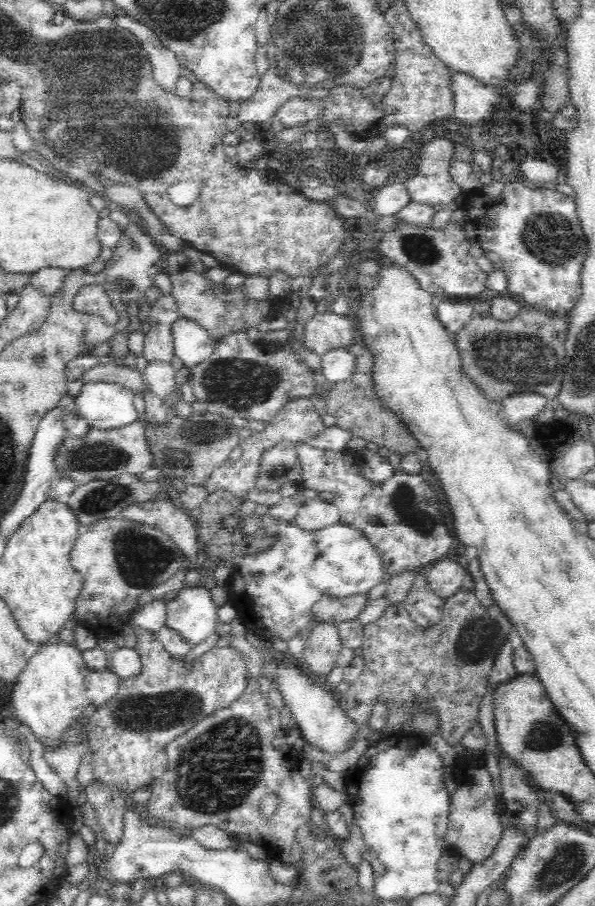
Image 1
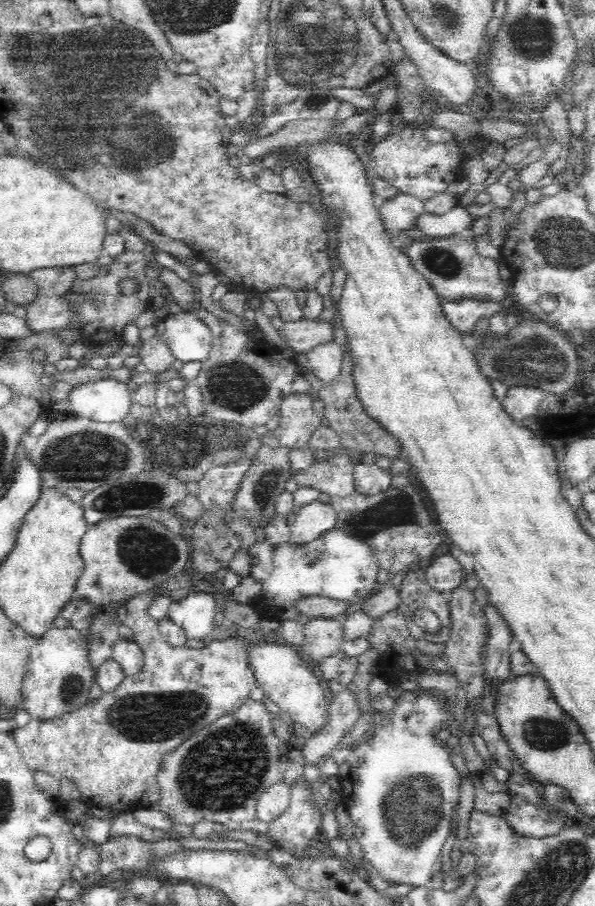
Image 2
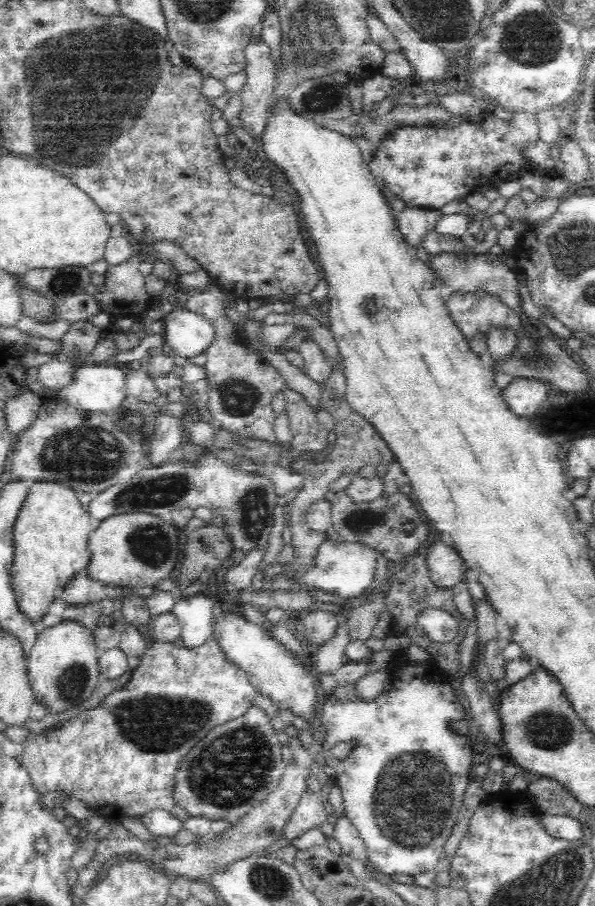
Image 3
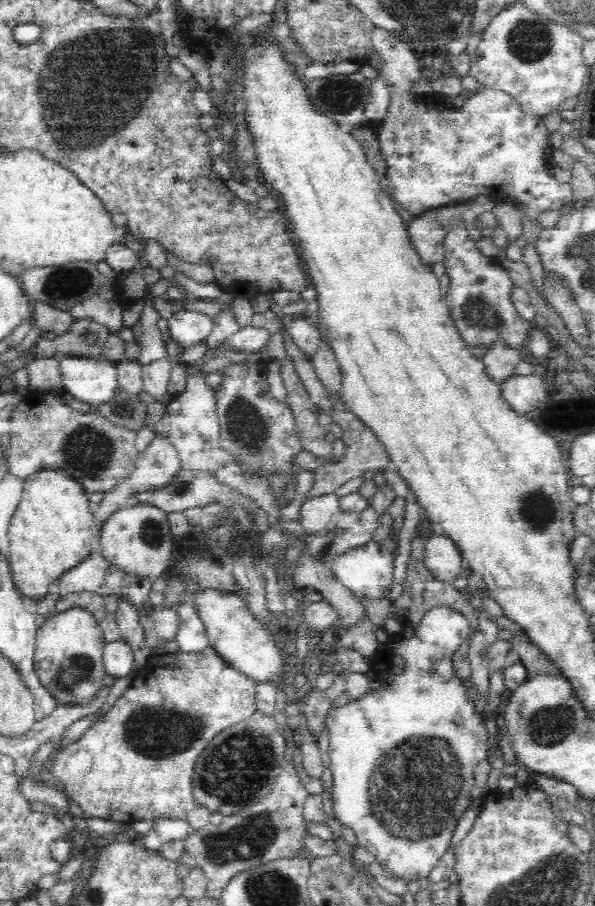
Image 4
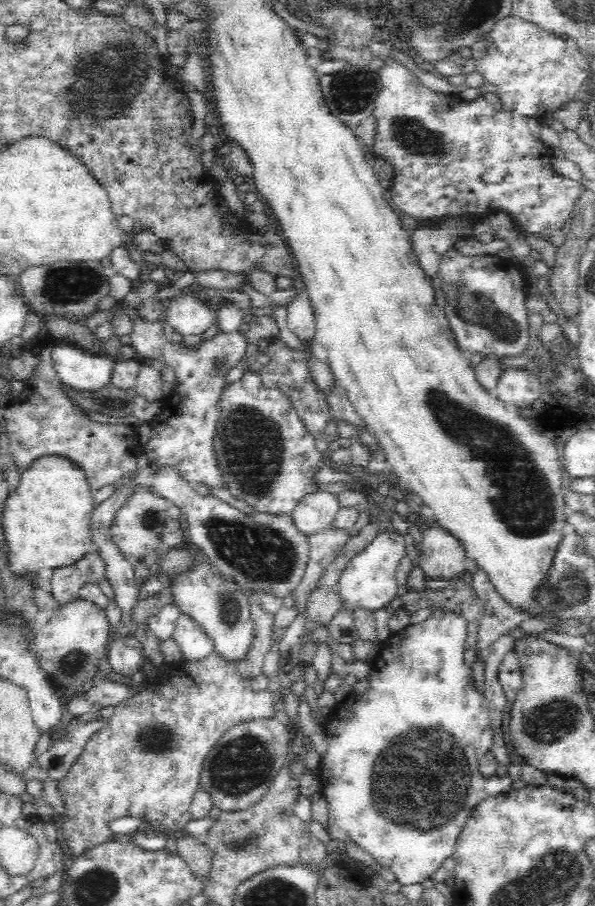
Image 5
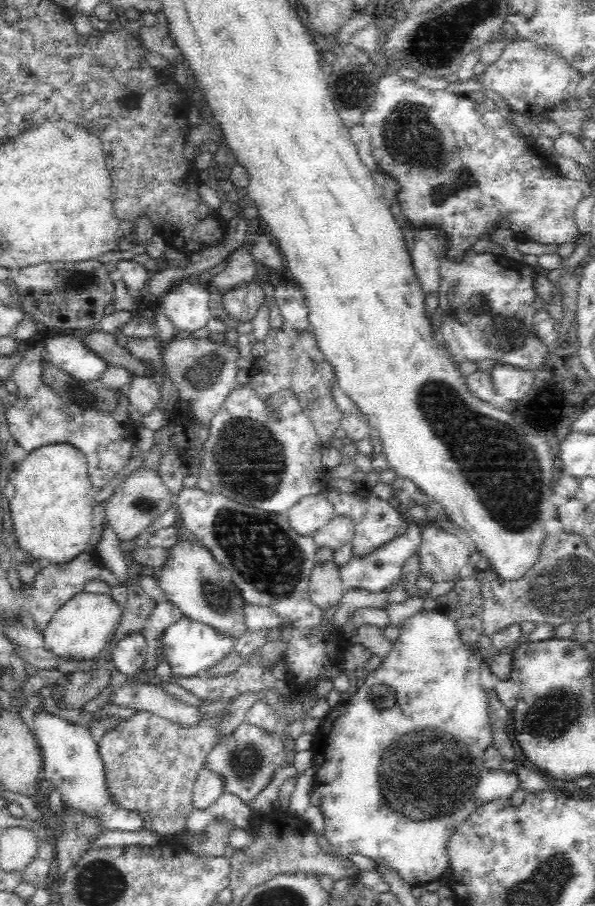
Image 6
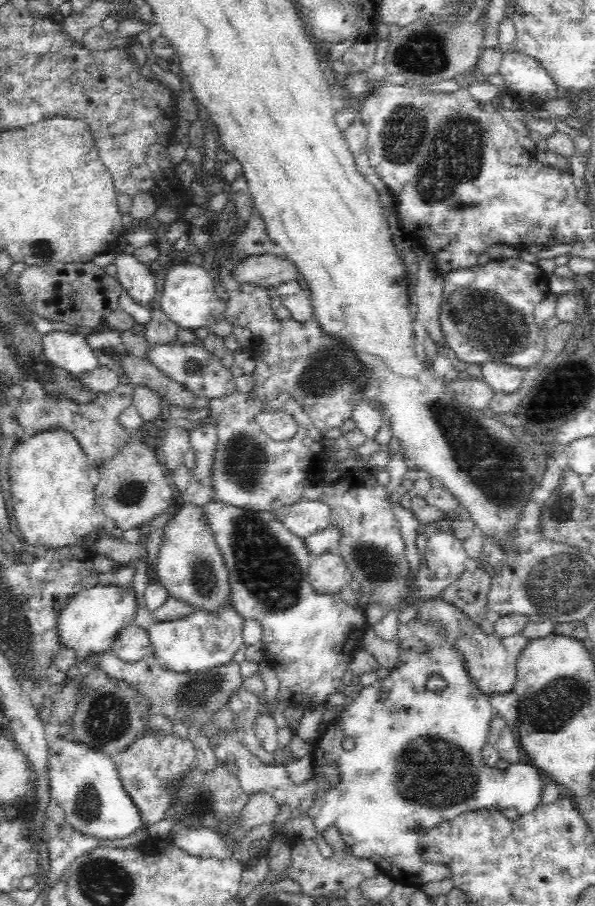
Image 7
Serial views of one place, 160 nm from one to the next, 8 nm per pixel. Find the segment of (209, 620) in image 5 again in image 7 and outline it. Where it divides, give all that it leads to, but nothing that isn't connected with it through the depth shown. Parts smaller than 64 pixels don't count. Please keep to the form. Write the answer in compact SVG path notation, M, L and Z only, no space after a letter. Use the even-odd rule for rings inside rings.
M196 499L186 500L184 504L171 516L164 528L164 540L160 546L157 562L150 566L150 570L156 573L157 583L164 586L169 597L176 598L188 607L198 609L197 612L218 613L232 608L232 590L229 573L226 571L220 549L213 540L213 534L205 524L201 507L196 505Z

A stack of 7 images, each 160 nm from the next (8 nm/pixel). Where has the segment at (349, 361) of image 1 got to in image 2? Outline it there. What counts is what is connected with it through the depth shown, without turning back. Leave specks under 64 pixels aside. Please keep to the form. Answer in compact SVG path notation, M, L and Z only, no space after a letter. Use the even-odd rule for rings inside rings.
M333 342L320 344L306 353L306 360L312 369L313 375L326 385L340 375L343 364L344 349Z

